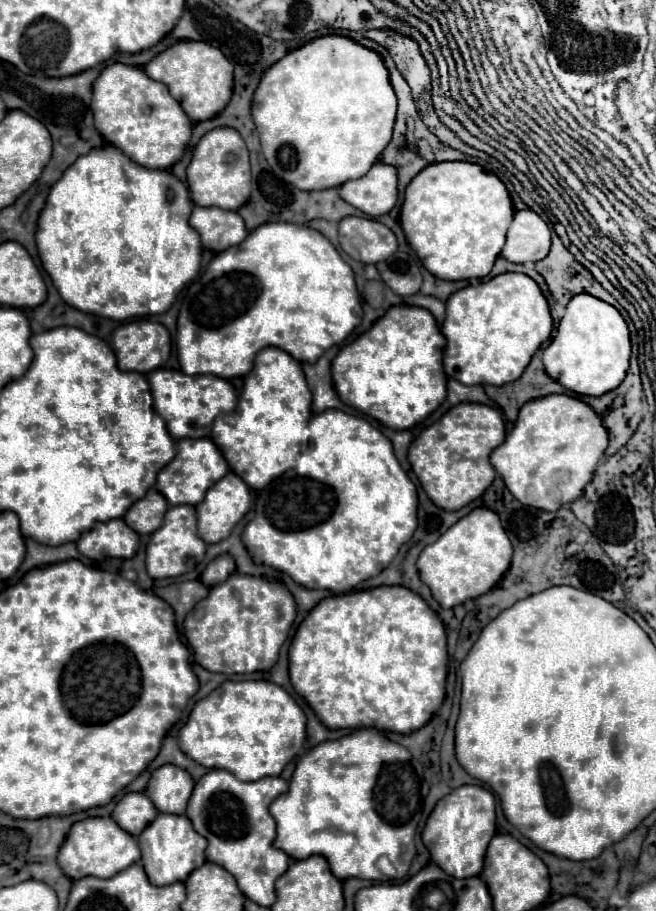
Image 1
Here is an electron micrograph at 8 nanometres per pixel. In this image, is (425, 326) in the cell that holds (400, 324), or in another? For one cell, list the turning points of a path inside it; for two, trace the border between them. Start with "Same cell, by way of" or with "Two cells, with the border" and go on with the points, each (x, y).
Same cell, by way of (413, 322)

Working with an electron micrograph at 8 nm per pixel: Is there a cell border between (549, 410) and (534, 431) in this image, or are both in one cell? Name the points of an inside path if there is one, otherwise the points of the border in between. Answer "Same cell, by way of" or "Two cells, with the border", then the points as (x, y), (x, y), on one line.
Same cell, by way of (541, 423)

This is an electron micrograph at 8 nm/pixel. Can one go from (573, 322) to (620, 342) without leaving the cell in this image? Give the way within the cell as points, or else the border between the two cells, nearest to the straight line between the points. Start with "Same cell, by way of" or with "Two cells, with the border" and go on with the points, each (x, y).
Same cell, by way of (598, 322)

